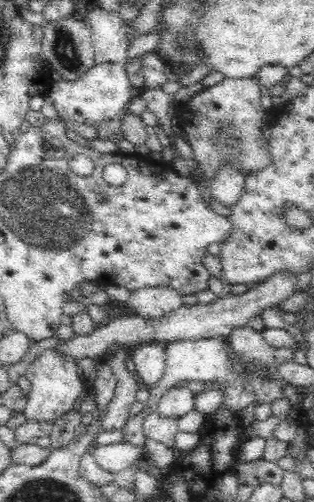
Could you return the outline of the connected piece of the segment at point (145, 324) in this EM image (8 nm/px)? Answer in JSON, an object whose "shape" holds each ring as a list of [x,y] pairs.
{"shape":[[[286,272],[274,274],[274,276],[259,283],[257,287],[248,289],[248,292],[244,292],[244,294],[219,296],[216,302],[206,306],[202,304],[190,307],[183,305],[180,309],[158,319],[144,320],[132,313],[109,322],[88,336],[74,335],[58,345],[56,349],[78,360],[82,357],[101,358],[112,345],[116,344],[138,346],[154,342],[163,345],[168,341],[198,340],[212,337],[223,339],[234,330],[248,326],[248,322],[252,318],[256,318],[260,312],[264,312],[268,308],[279,307],[284,300],[290,299],[292,293],[295,292],[294,286],[296,286],[297,280],[296,276],[289,276]]]}

